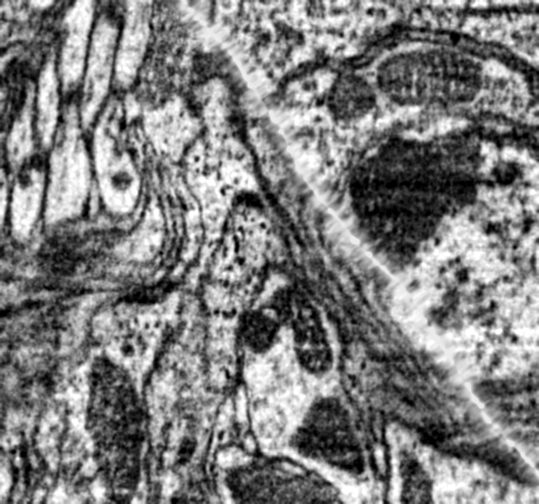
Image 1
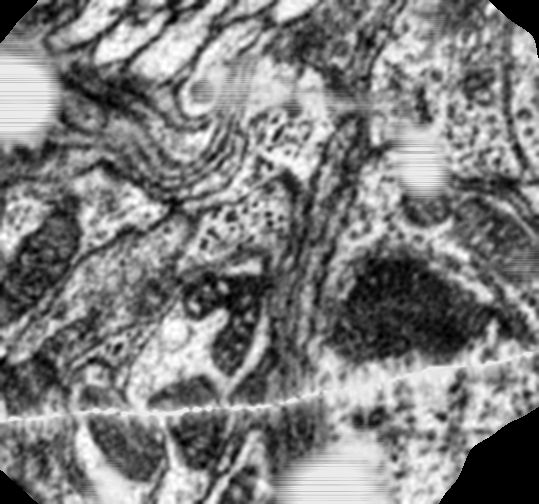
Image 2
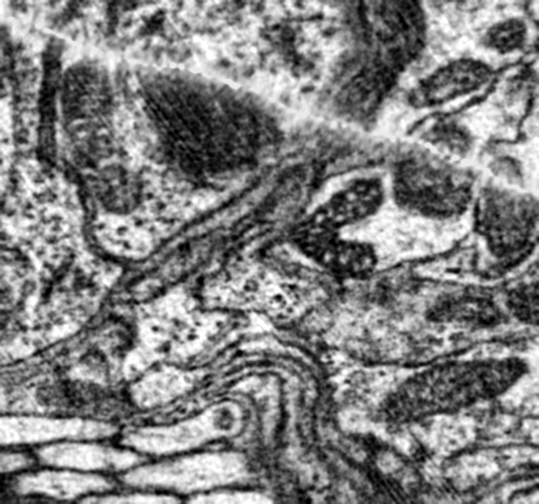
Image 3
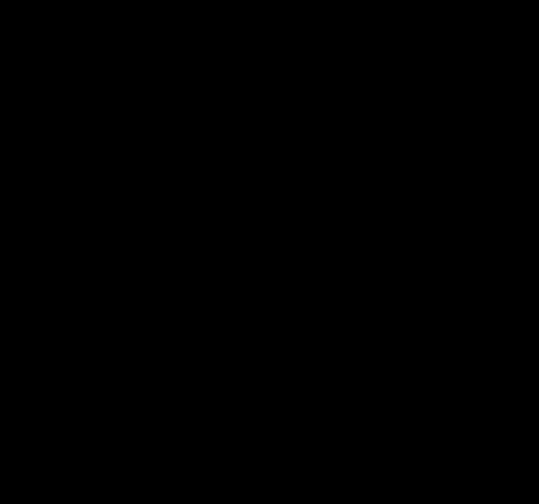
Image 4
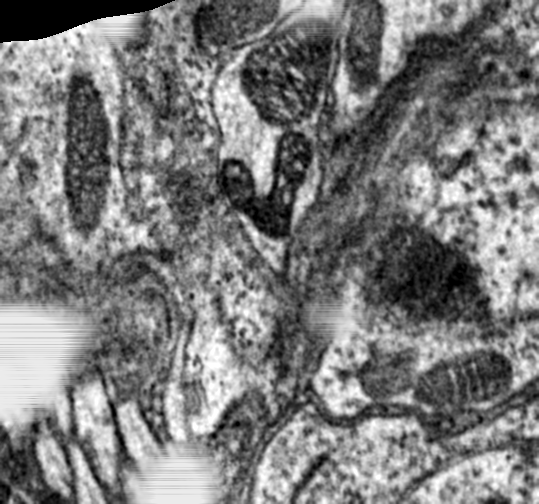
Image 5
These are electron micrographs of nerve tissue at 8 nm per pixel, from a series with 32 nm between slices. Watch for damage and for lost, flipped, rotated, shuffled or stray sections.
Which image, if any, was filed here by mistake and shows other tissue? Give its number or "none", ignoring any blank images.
none

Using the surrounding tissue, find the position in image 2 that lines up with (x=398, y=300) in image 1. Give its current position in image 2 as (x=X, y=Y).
(x=324, y=367)

